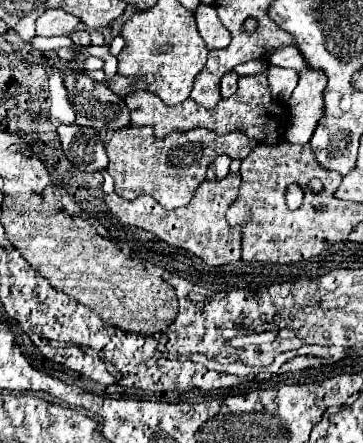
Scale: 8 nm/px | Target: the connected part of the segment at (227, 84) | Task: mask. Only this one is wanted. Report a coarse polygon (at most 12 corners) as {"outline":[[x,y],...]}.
{"outline":[[227,73],[221,81],[223,97],[231,97],[237,91],[239,75]]}

